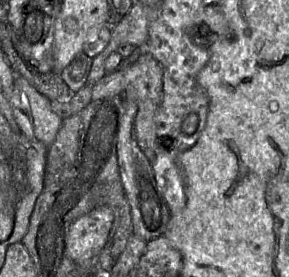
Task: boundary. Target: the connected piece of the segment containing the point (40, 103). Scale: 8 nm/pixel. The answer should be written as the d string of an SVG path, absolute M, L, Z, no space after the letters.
M16 76L16 87L24 93L24 99L30 106L35 138L48 148L55 141L63 120L52 110L51 100L38 92L28 80Z

